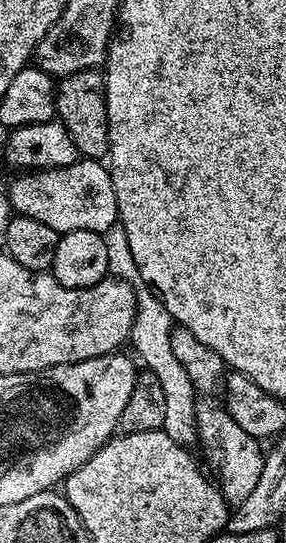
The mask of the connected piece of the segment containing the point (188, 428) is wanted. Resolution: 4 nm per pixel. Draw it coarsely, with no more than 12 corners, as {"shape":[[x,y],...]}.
{"shape":[[136,287],[130,343],[163,387],[162,431],[197,441],[197,391],[171,347],[173,316]]}

